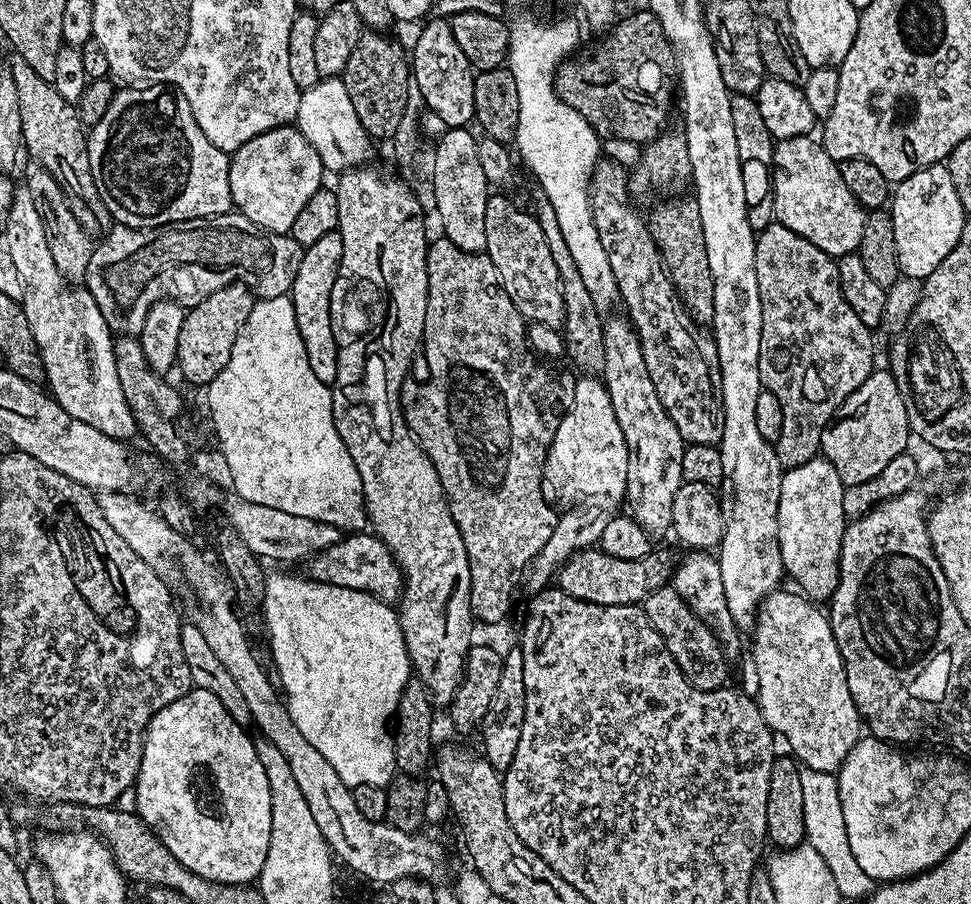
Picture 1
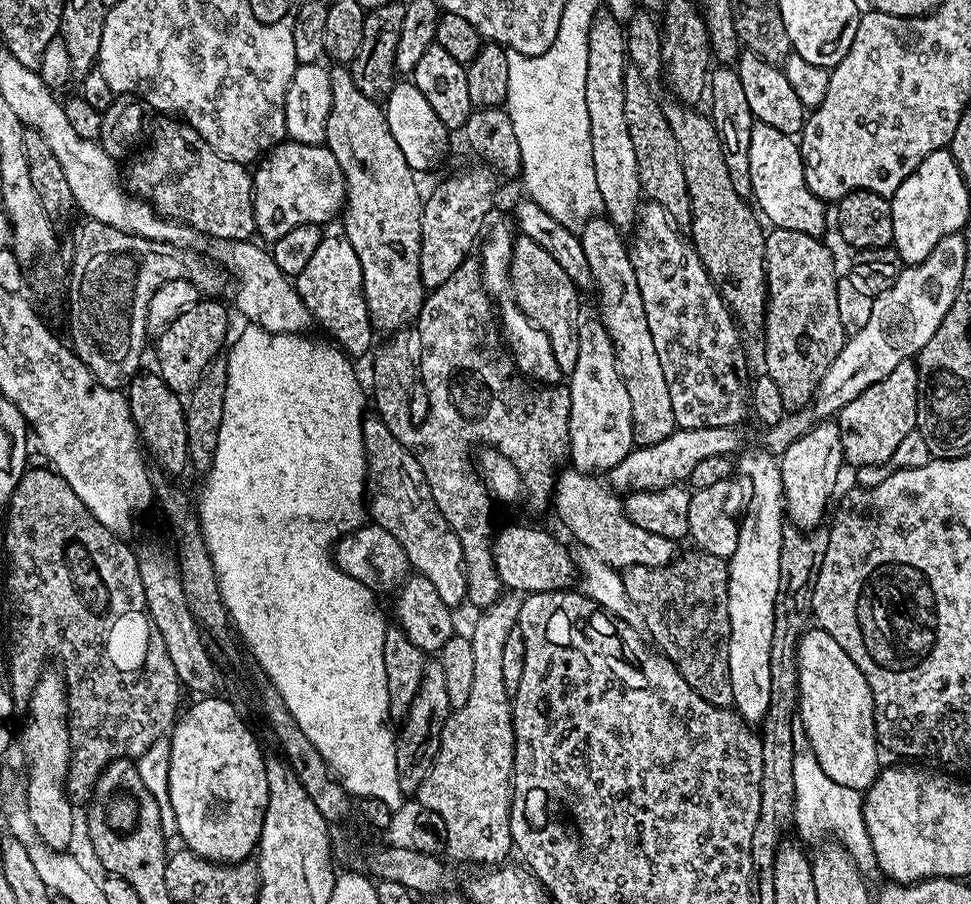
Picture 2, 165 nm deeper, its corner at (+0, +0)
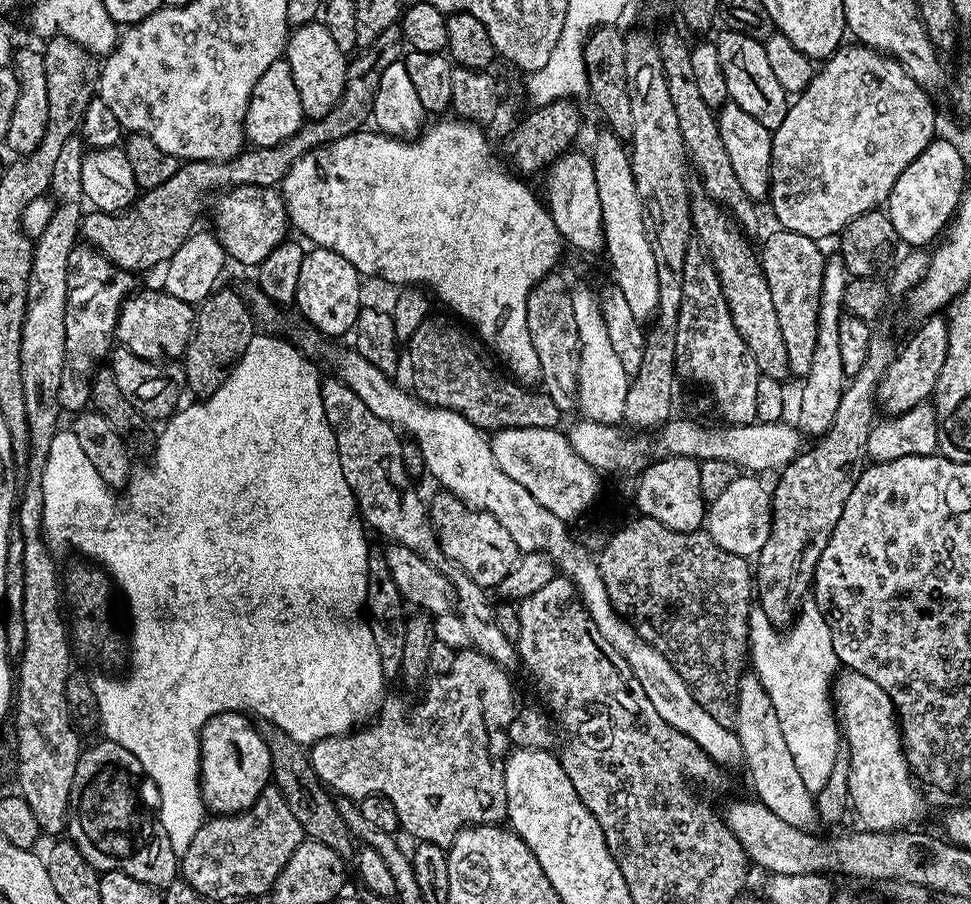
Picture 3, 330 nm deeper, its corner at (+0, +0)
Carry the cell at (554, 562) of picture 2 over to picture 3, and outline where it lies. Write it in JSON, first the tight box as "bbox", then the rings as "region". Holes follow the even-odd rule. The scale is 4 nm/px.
{"bbox":[430,490,522,590],"region":[[[443,490],[430,500],[432,525],[436,529],[437,542],[448,559],[469,575],[485,590],[495,589],[514,570],[522,555],[519,546],[510,538],[510,530],[498,522],[489,512],[478,512],[463,504],[457,496]]]}

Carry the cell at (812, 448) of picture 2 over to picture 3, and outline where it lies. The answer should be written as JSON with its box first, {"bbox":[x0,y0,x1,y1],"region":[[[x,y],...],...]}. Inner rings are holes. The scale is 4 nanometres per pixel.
{"bbox":[800,258,850,438],"region":[[[828,258],[824,262],[822,278],[822,298],[818,314],[818,342],[814,350],[814,362],[810,362],[808,375],[803,377],[804,389],[800,392],[801,433],[812,435],[812,438],[823,437],[832,428],[834,414],[838,414],[838,402],[846,387],[846,377],[842,366],[842,354],[838,351],[838,322],[846,311],[846,293],[850,288],[850,277],[844,268],[844,261],[839,258]]]}

